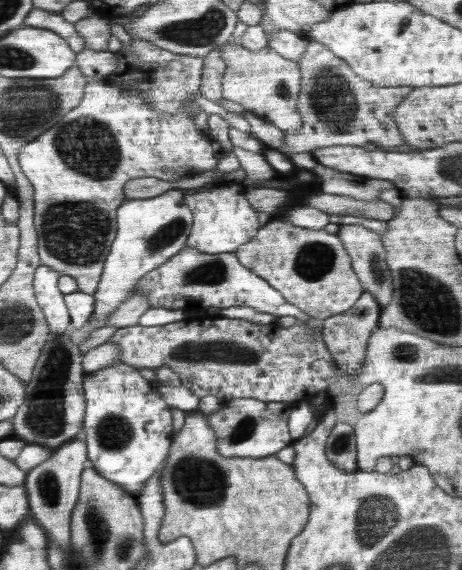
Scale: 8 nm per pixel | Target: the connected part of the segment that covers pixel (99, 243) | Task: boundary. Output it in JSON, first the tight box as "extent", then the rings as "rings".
{"extent":[18,80,224,295],"rings":[[[90,80],[84,88],[84,96],[82,100],[74,107],[70,112],[67,112],[60,121],[58,121],[50,130],[47,130],[44,134],[40,134],[34,140],[31,140],[26,146],[20,148],[18,152],[18,164],[22,169],[26,178],[32,183],[33,186],[33,201],[34,201],[34,226],[36,226],[36,232],[38,236],[38,252],[39,259],[44,266],[54,268],[60,275],[66,274],[66,276],[72,276],[77,282],[78,291],[94,295],[96,288],[98,288],[98,282],[100,276],[102,276],[102,270],[104,268],[104,261],[106,260],[112,242],[117,235],[117,211],[126,199],[124,196],[124,185],[128,181],[144,178],[154,177],[165,181],[176,181],[182,176],[190,176],[196,173],[202,173],[205,170],[213,170],[218,164],[218,161],[224,156],[224,150],[220,144],[214,140],[208,134],[202,133],[198,130],[198,126],[194,124],[194,116],[192,116],[194,110],[188,110],[188,112],[178,112],[178,114],[162,114],[162,112],[156,112],[154,108],[150,108],[142,96],[142,92],[136,92],[136,90],[126,90],[126,88],[116,88],[114,84],[106,82],[106,80],[96,81]]]}

